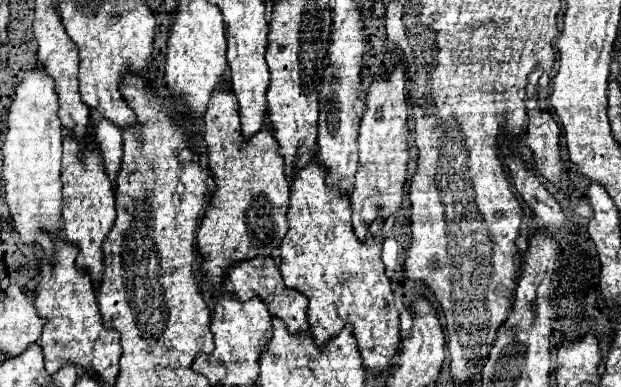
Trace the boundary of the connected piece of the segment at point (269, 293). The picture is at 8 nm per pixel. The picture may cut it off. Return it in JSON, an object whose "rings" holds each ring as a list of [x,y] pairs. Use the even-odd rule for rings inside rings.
{"rings":[[[258,256],[254,260],[246,260],[240,266],[230,268],[228,278],[230,278],[232,286],[234,286],[234,296],[238,300],[246,302],[246,300],[252,300],[256,296],[266,304],[266,308],[268,308],[268,312],[272,316],[278,316],[286,324],[290,334],[302,334],[302,332],[308,334],[310,332],[308,322],[306,322],[306,308],[308,308],[306,296],[302,296],[300,292],[296,292],[296,290],[292,290],[292,288],[288,288],[284,284],[284,280],[280,276],[280,270],[278,270],[278,266],[276,266],[276,262],[272,258]]]}

